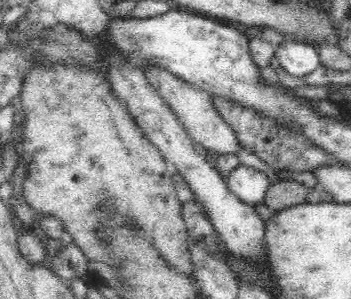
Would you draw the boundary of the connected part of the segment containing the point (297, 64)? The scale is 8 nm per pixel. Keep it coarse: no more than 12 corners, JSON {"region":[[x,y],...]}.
{"region":[[287,38],[275,47],[284,78],[319,67],[318,49]]}

